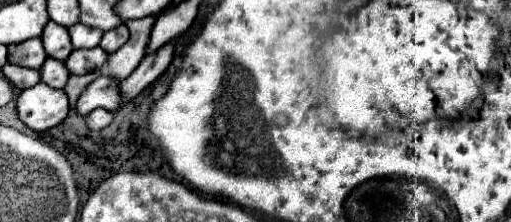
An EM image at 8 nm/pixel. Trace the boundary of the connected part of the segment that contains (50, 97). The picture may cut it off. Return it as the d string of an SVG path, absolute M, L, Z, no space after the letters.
M39 82L33 88L21 90L17 96L17 114L31 130L45 132L67 118L69 100L63 90Z

